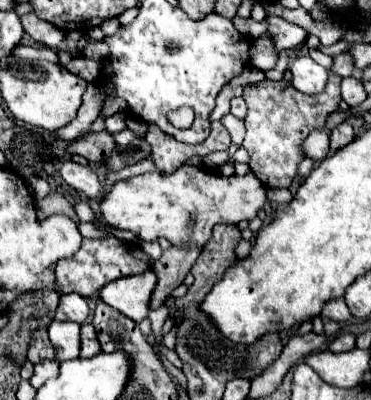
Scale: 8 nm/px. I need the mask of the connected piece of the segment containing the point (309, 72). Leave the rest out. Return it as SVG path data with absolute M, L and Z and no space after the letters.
M297 56L291 62L291 74L293 74L293 86L299 92L305 94L321 94L327 84L327 70L313 62L309 56Z

